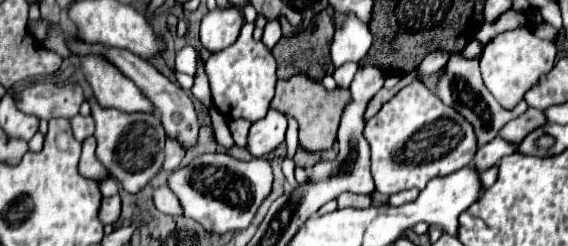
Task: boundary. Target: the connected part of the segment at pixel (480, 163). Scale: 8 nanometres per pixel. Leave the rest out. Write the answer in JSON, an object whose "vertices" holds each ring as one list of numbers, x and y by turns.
{"vertices":[[496,136,490,144,484,144,484,148,478,148,472,166,474,166,474,170,484,172,484,170,496,166,502,156,508,156,512,152,514,152,514,146,504,142,500,136]]}

